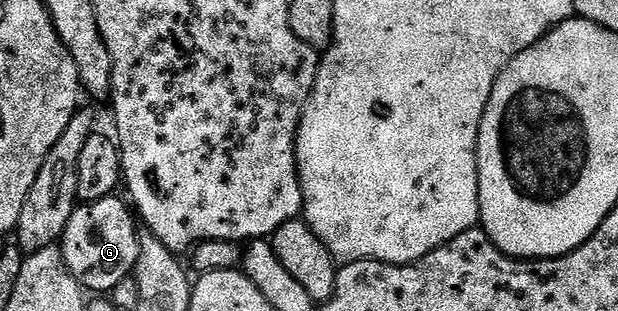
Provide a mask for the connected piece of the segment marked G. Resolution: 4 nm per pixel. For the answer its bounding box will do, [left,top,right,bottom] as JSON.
[59,195,140,295]

